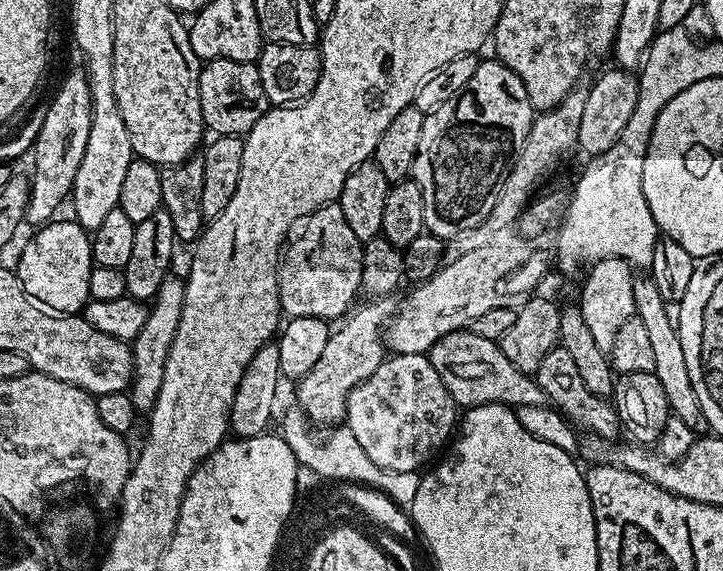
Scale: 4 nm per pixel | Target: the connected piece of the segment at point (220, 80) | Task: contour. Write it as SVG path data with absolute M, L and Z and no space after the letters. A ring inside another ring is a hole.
M209 60L200 70L200 109L204 119L204 127L216 136L243 137L269 110L266 90L262 90L262 78L258 74L255 63L234 62L233 60Z

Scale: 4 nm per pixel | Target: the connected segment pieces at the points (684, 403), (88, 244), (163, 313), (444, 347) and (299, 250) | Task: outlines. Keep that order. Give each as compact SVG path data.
M650 278L634 279L634 306L636 307L635 319L646 326L649 341L654 349L653 374L662 382L662 391L666 394L666 402L670 402L673 416L682 418L686 426L690 426L696 433L705 431L702 406L698 402L698 394L694 394L694 382L690 382L690 369L686 367L686 353L682 350L679 327L668 316L669 301L658 294L658 286Z
M53 219L51 222L35 229L36 237L20 252L20 261L14 264L14 271L20 280L22 290L38 302L42 302L51 312L76 314L88 303L90 297L90 274L94 267L92 262L92 241L89 233L75 219Z
M169 274L158 286L158 294L148 308L146 322L142 322L142 330L132 341L132 383L130 395L137 413L151 413L154 402L158 402L158 390L162 390L162 378L166 378L166 358L170 358L170 346L174 342L174 334L178 330L178 322L182 318L184 305L184 280Z
M461 330L446 334L434 342L426 355L434 370L438 370L438 378L442 378L450 398L461 409L483 404L506 404L513 409L533 408L545 403L544 392L536 385L535 379L510 362L497 341L482 338L477 332Z
M338 202L313 212L302 227L296 237L287 241L280 257L280 311L288 318L301 316L332 322L335 316L343 317L353 307L352 299L361 295L364 246L354 238L354 230L350 230Z

